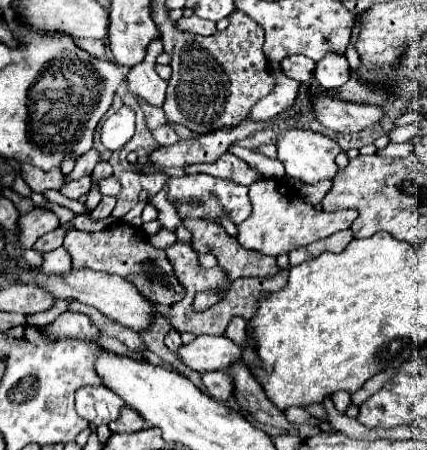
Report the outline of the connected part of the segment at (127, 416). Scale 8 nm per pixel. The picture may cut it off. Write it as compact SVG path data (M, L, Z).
M123 409L121 417L111 425L109 423L109 429L113 433L133 433L133 431L141 431L143 427L147 427L147 423L143 423L143 417L139 417L139 413L135 413L133 409Z

